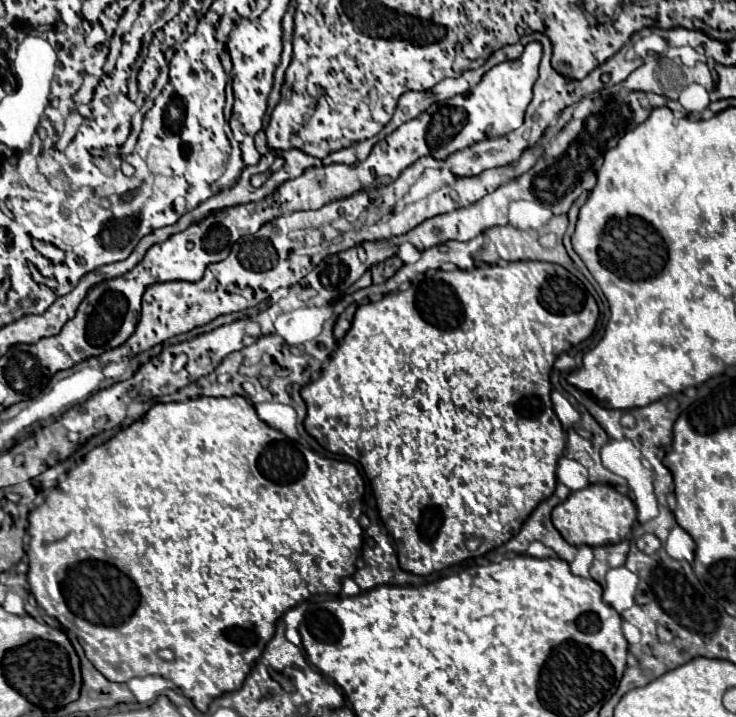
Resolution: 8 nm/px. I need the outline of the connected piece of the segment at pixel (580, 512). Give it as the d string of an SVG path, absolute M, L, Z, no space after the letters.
M596 483L588 485L580 491L570 493L566 501L554 507L552 511L552 523L562 535L564 541L570 545L610 545L610 543L620 543L628 537L632 527L636 525L636 505L628 495L622 495L616 491L612 485Z

